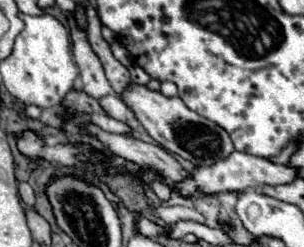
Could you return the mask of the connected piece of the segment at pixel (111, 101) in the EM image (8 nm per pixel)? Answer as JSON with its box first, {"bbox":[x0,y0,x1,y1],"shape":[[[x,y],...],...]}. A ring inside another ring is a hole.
{"bbox":[99,94,139,128],"shape":[[[109,94],[109,96],[103,96],[103,100],[99,100],[99,104],[101,104],[101,108],[111,116],[111,118],[115,118],[115,120],[121,120],[121,122],[125,122],[125,124],[129,124],[129,128],[137,128],[139,126],[139,122],[137,122],[137,118],[135,118],[135,114],[127,108],[127,104],[121,100],[121,98],[117,98],[115,94]]]}

